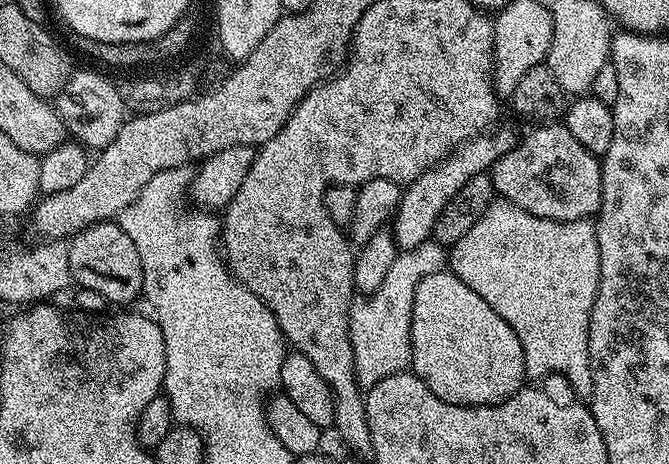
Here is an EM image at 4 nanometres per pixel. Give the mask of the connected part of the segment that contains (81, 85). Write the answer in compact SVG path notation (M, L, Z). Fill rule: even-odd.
M73 71L66 86L54 97L54 107L62 118L67 135L88 150L110 146L126 119L126 109L119 87L115 83L112 85L106 77L99 76L96 72Z

